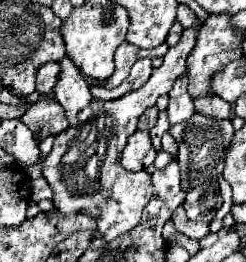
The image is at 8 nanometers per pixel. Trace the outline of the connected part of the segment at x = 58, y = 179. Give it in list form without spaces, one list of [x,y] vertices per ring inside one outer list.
[[[185,29],[179,45],[169,47],[163,57],[163,65],[153,69],[149,81],[137,91],[129,91],[113,101],[93,101],[87,109],[79,113],[79,123],[55,137],[51,153],[41,159],[43,177],[53,189],[55,211],[67,213],[87,213],[97,221],[97,231],[103,241],[113,241],[115,237],[131,231],[139,219],[143,207],[153,195],[151,175],[147,171],[129,173],[121,167],[121,151],[127,137],[135,133],[139,115],[155,105],[157,97],[167,95],[175,79],[185,73],[185,59],[195,45],[197,31]]]

